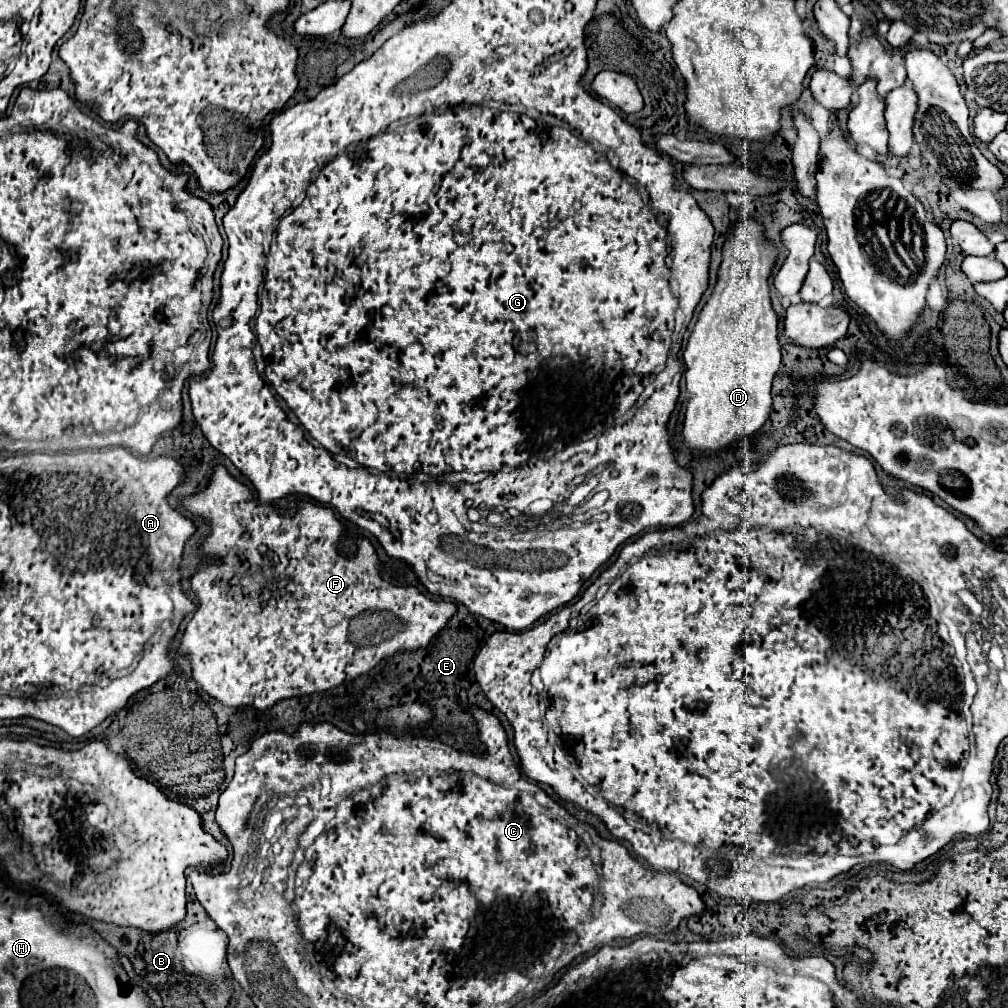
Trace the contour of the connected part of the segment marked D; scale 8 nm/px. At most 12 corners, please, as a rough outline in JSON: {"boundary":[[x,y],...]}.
{"boundary":[[740,221],[684,351],[684,441],[756,433],[780,367],[778,249]]}

